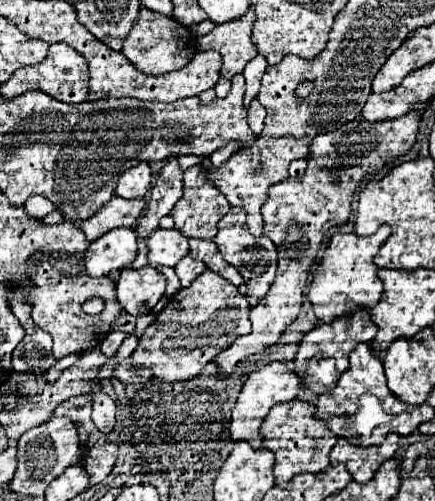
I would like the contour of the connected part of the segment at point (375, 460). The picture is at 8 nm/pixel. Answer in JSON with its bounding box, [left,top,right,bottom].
[331,433,399,483]

